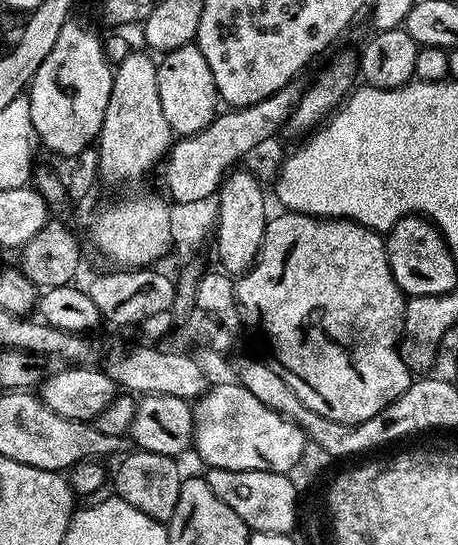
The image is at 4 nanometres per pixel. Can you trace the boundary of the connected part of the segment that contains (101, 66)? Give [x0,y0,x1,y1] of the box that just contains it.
[26,19,113,159]

